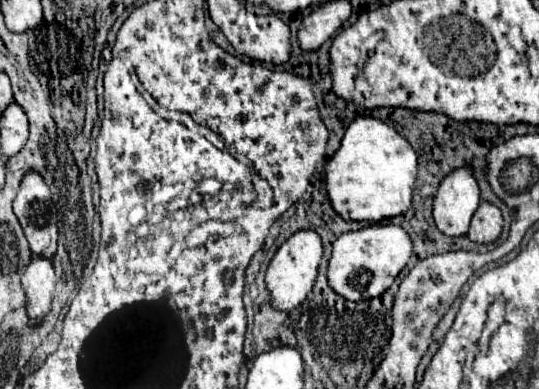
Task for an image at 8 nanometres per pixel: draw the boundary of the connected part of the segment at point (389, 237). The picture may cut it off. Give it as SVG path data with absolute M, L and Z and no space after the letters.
M375 224L357 232L341 234L333 242L327 280L329 286L345 300L369 300L381 296L407 266L413 252L409 234L395 224Z

